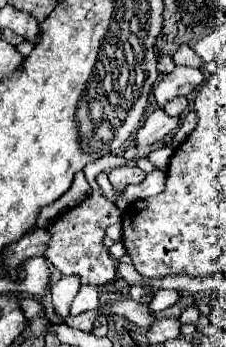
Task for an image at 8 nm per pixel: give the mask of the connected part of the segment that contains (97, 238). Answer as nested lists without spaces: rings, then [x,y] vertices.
[[[102,156],[100,160],[88,164],[88,168],[84,168],[86,180],[90,184],[90,194],[74,208],[70,208],[68,212],[64,212],[62,216],[58,216],[54,220],[54,224],[50,224],[50,232],[52,232],[52,240],[48,244],[46,250],[46,260],[50,260],[64,276],[68,274],[78,274],[82,284],[96,284],[96,286],[104,286],[110,284],[116,276],[116,264],[110,260],[110,254],[106,250],[106,246],[102,244],[104,240],[104,230],[110,224],[116,224],[122,220],[122,212],[108,202],[102,192],[100,186],[96,184],[96,176],[101,172],[110,171],[112,168],[129,164],[123,156]]]

